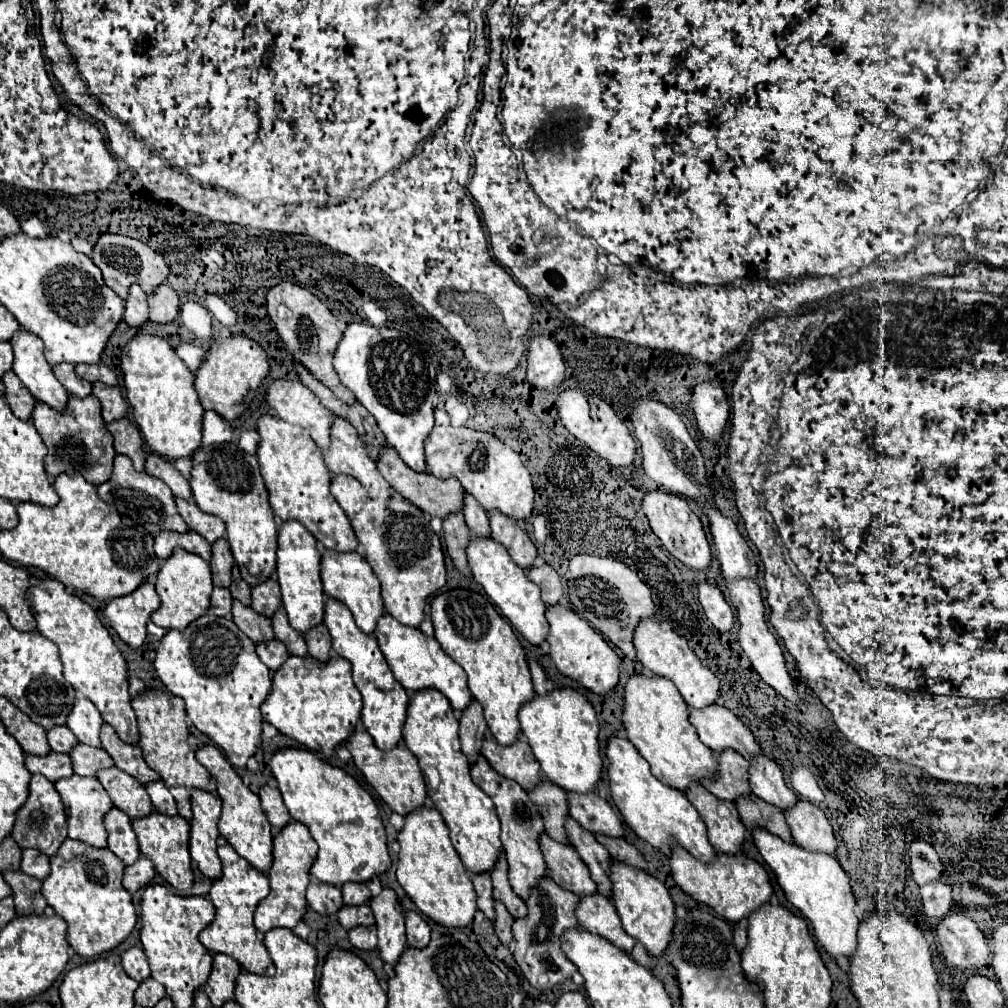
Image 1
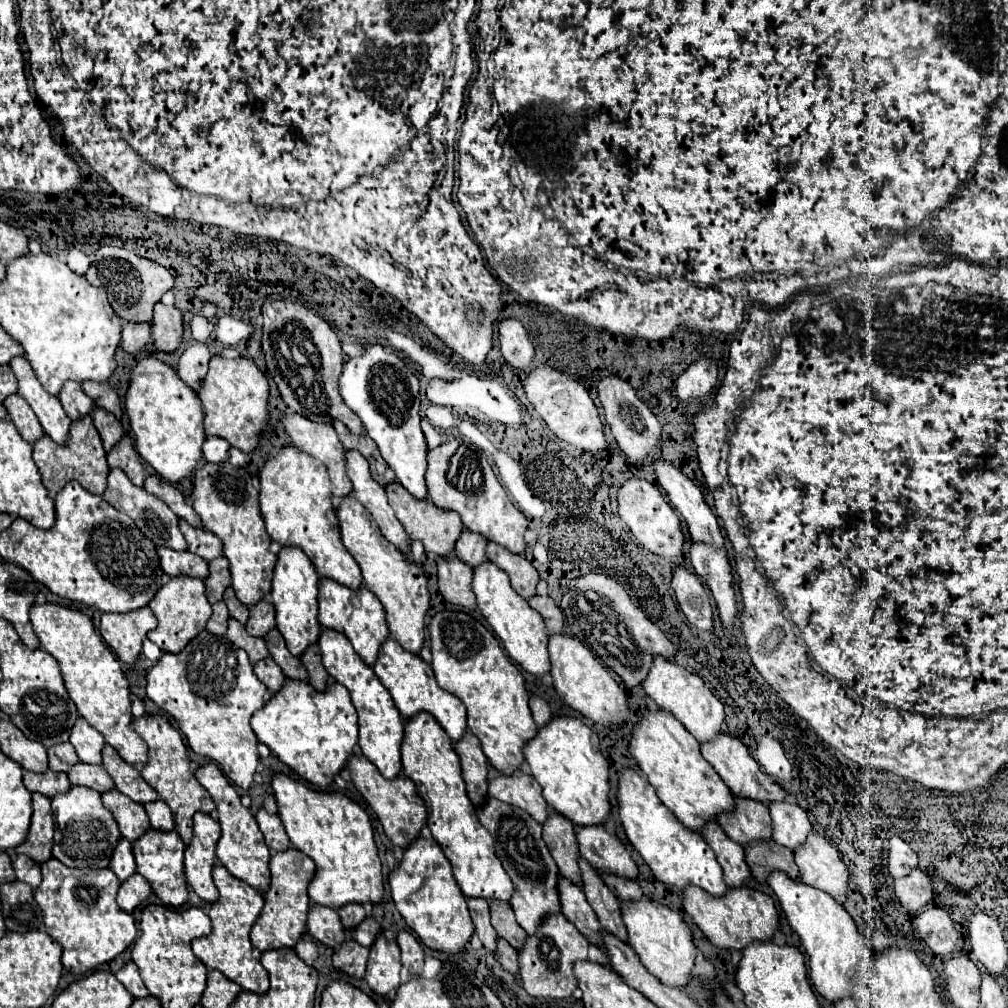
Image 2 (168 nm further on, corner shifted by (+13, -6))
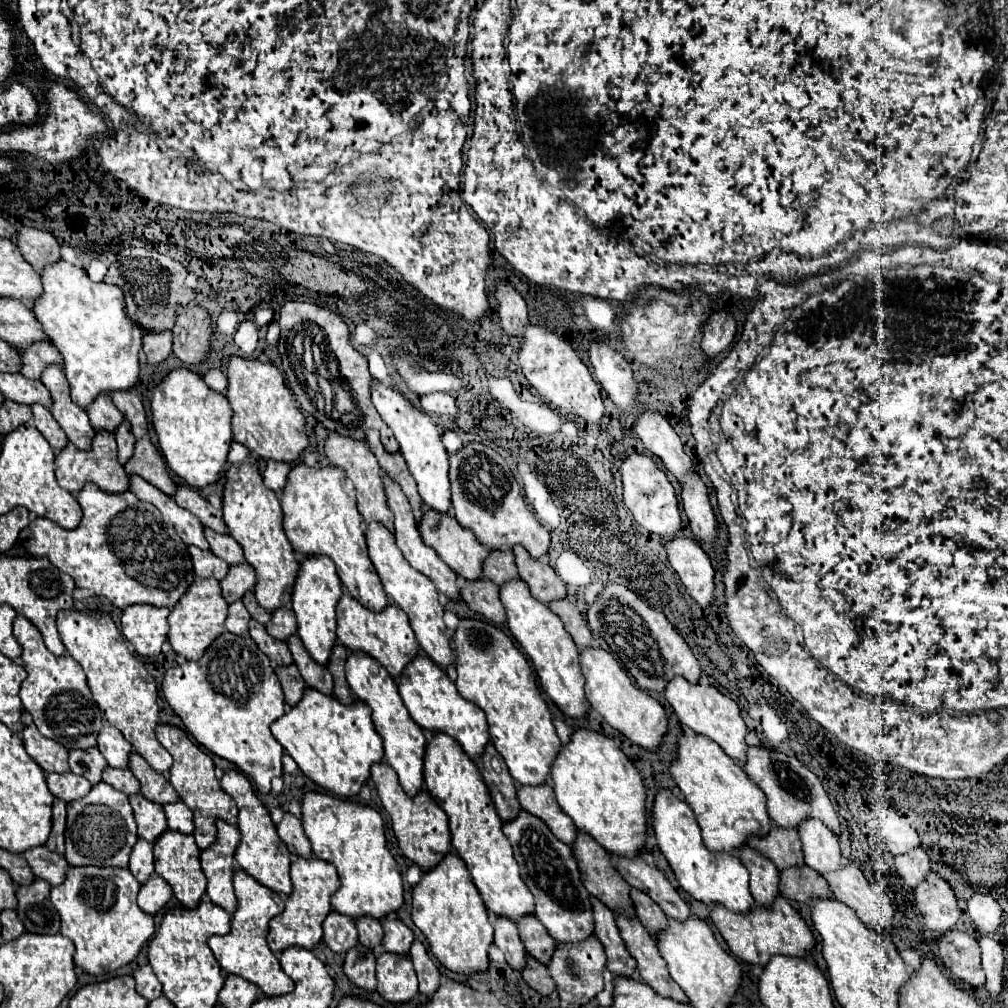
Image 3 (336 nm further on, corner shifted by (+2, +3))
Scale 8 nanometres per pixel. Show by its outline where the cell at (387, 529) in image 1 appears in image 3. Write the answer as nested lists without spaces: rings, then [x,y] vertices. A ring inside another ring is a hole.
[[[370,524],[368,526],[368,532],[366,532],[366,544],[368,544],[368,552],[370,552],[370,558],[378,570],[378,576],[384,584],[384,590],[388,594],[388,598],[398,604],[410,618],[410,624],[412,624],[412,630],[422,646],[422,650],[426,652],[428,658],[432,658],[440,668],[448,668],[454,664],[454,652],[452,652],[452,644],[450,644],[450,638],[446,636],[446,624],[444,624],[444,608],[440,606],[438,602],[438,592],[434,590],[434,584],[418,574],[402,556],[400,548],[396,546],[396,540],[394,536],[384,528],[384,526],[378,526],[378,524]]]

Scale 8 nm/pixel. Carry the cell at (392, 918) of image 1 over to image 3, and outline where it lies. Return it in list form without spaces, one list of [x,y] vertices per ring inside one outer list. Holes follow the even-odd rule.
[[[382,952],[376,966],[378,992],[386,1002],[404,1004],[410,1002],[418,992],[418,980],[410,958],[398,958]]]

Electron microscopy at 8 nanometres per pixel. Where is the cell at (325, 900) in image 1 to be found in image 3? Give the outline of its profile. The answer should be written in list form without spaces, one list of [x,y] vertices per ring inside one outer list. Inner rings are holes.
[[[332,912],[324,922],[324,942],[336,954],[348,952],[358,944],[356,922],[350,922],[350,918],[342,918],[340,914]]]

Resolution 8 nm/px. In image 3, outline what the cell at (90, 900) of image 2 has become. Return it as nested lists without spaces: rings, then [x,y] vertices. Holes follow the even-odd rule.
[[[70,868],[66,880],[52,888],[50,900],[60,912],[60,934],[70,938],[76,946],[74,964],[86,974],[100,976],[114,972],[140,954],[142,946],[156,932],[154,918],[142,912],[136,904],[140,882],[128,868]]]

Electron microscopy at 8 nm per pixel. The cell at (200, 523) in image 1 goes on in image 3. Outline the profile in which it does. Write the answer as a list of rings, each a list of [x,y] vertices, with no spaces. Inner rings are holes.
[[[210,528],[204,530],[206,534],[206,540],[210,544],[210,550],[222,558],[224,562],[228,562],[230,566],[236,566],[236,564],[244,564],[244,552],[242,548],[238,546],[238,542],[230,536],[230,534],[218,534]]]

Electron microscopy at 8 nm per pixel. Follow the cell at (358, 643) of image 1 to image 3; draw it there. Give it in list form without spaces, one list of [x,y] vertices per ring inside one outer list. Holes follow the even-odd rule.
[[[350,654],[346,660],[346,680],[350,684],[350,690],[358,700],[370,706],[372,710],[372,722],[378,730],[378,734],[384,740],[384,754],[386,762],[396,770],[402,788],[408,796],[416,796],[424,786],[424,750],[426,750],[426,736],[422,728],[410,718],[400,694],[398,684],[390,674],[386,674],[384,666],[378,666],[372,658],[366,658],[366,654]]]

